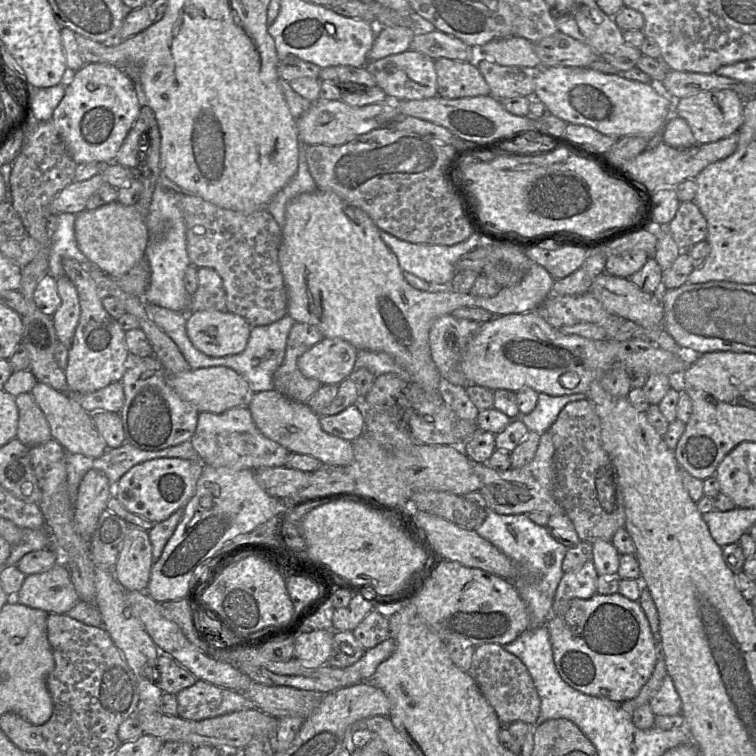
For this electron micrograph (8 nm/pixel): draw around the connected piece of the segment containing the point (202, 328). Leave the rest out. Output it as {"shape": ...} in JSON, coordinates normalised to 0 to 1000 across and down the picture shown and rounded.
{"shape":[[[267,410],[247,415],[249,447],[259,462],[278,472],[321,466],[332,435],[321,419],[302,411]]]}

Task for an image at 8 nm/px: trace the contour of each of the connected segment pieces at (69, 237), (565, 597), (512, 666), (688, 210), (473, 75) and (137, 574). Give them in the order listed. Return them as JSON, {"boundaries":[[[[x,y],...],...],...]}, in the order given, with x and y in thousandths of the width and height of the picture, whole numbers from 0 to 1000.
{"boundaries":[[[[79,282],[75,284],[75,303],[66,310],[66,336],[63,348],[63,361],[73,369],[86,364],[82,345],[94,341],[103,345],[107,351],[112,349],[115,340],[104,331],[99,307],[99,283]]],[[[784,742],[762,755],[747,757],[739,771],[730,802],[730,813],[745,813],[757,792],[779,792],[790,784],[790,758]]],[[[636,852],[628,856],[620,892],[636,917],[653,938],[665,959],[692,954],[700,959],[710,955],[716,925],[706,901],[692,876],[660,852]]],[[[901,267],[893,287],[881,303],[899,332],[934,317],[937,312],[934,290],[918,267]]],[[[591,77],[575,79],[579,124],[590,131],[647,127],[648,116],[630,82]]],[[[169,696],[148,757],[168,782],[193,782],[204,742],[196,702]]]]}

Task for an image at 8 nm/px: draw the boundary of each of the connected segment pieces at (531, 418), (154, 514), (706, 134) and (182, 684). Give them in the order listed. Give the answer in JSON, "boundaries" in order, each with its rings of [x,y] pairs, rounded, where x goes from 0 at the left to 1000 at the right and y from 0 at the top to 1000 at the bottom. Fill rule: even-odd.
{"boundaries":[[[[713,520],[712,532],[705,544],[696,549],[688,548],[688,554],[700,570],[716,575],[726,569],[737,554],[741,544],[751,533],[771,528],[776,528],[775,520],[746,524],[728,524],[725,521]]],[[[208,606],[175,618],[149,644],[149,655],[173,679],[202,692],[222,687],[231,676],[245,672],[258,652],[270,614],[238,606]]],[[[964,118],[926,120],[892,132],[892,151],[905,157],[923,190],[947,188],[975,176],[983,163],[985,131]]],[[[212,862],[206,876],[212,889],[209,909],[217,917],[233,919],[261,901],[254,890],[241,882],[222,864]]]]}

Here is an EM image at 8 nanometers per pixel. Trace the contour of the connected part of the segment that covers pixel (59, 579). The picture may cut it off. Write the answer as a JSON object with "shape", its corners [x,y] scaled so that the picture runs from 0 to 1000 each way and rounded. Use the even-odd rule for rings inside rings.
{"shape":[[[79,742],[62,755],[36,761],[21,792],[65,812],[87,812],[106,795],[91,754]]]}

